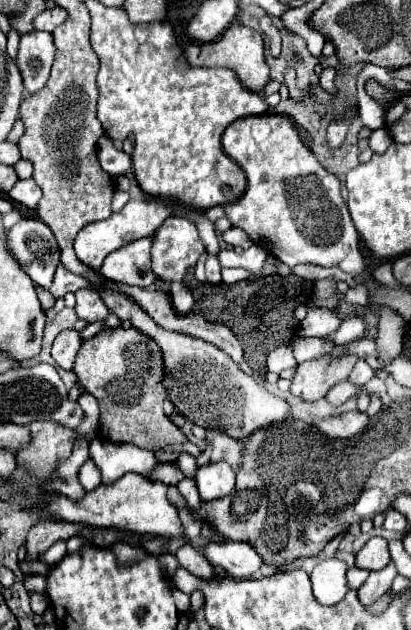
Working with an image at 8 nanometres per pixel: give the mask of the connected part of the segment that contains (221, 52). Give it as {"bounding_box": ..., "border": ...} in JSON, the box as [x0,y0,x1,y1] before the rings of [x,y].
{"bounding_box":[185,25,269,91],"border":[[[229,25],[225,29],[225,33],[219,35],[219,39],[211,41],[211,43],[191,43],[185,49],[185,57],[187,63],[191,67],[227,67],[233,69],[239,77],[239,81],[251,89],[251,91],[263,91],[263,87],[269,81],[269,65],[265,61],[265,53],[263,53],[263,39],[261,33],[243,27],[243,25]]]}

